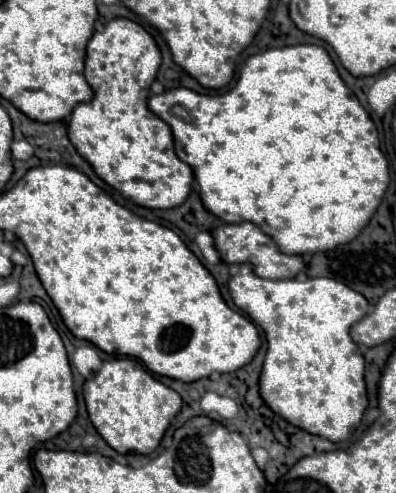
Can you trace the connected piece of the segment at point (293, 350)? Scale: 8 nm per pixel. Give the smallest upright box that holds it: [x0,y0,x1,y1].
[228,263,368,443]

